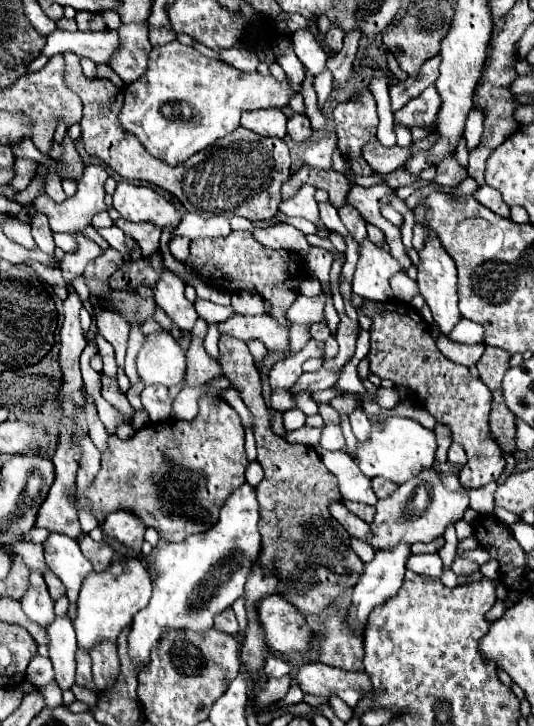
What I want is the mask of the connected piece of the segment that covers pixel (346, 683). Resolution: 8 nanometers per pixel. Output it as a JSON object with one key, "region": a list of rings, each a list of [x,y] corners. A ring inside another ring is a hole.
{"region":[[[320,662],[304,664],[296,680],[304,694],[322,696],[326,700],[338,696],[350,708],[354,708],[362,696],[370,696],[370,676],[366,676],[366,672],[344,672]]]}

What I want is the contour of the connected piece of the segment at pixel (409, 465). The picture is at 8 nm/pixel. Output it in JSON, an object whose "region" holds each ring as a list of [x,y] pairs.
{"region":[[[388,418],[382,430],[372,428],[370,440],[366,444],[358,444],[354,462],[368,478],[384,476],[396,484],[404,484],[406,480],[414,478],[418,472],[432,468],[434,452],[436,452],[434,430],[424,428],[422,424],[410,418]]]}

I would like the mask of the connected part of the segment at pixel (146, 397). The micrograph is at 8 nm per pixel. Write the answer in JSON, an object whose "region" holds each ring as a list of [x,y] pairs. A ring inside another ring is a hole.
{"region":[[[146,386],[142,390],[142,404],[144,410],[150,414],[152,422],[162,422],[168,420],[172,414],[172,400],[168,396],[168,388],[166,386]]]}

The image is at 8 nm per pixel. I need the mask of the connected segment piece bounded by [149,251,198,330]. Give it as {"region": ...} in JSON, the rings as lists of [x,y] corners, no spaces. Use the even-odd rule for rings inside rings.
{"region":[[[159,251],[149,257],[152,267],[161,273],[160,282],[152,288],[156,294],[156,304],[178,324],[178,328],[192,330],[192,326],[198,320],[198,314],[192,302],[184,298],[184,282],[171,271],[163,270],[165,267]],[[158,292],[162,292],[160,300],[158,300]]]}

